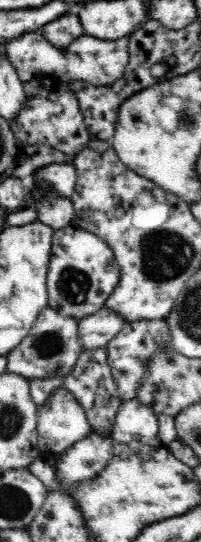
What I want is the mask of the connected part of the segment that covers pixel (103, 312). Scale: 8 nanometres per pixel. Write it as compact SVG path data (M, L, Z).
M104 308L78 322L79 342L82 344L83 352L107 348L126 324L112 309Z

